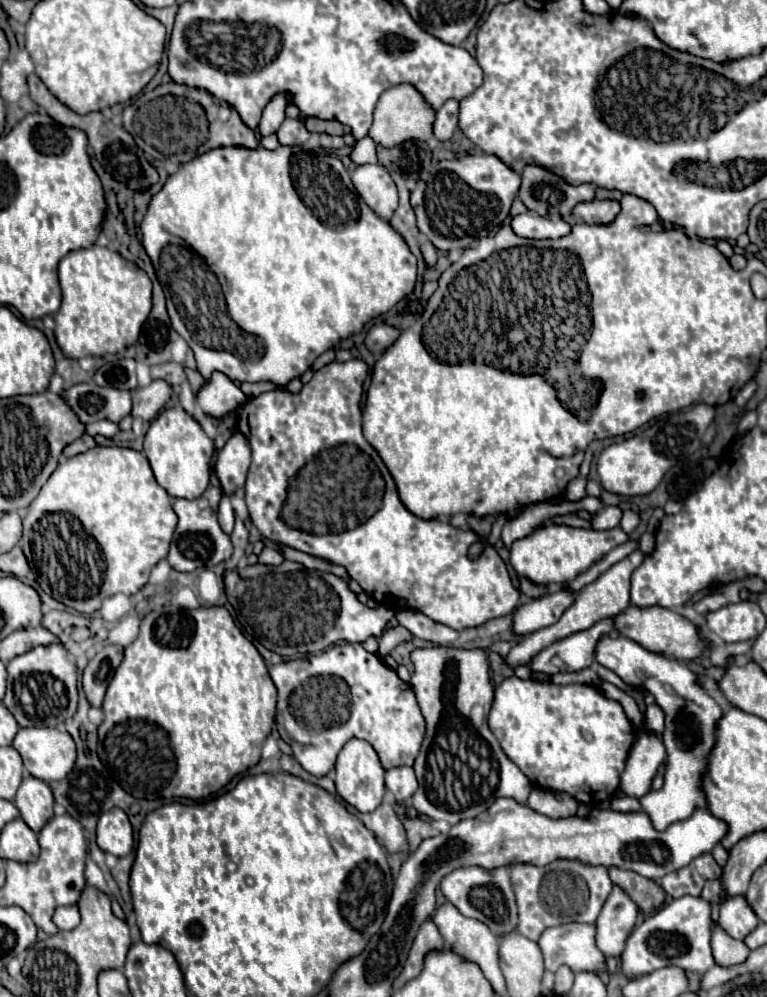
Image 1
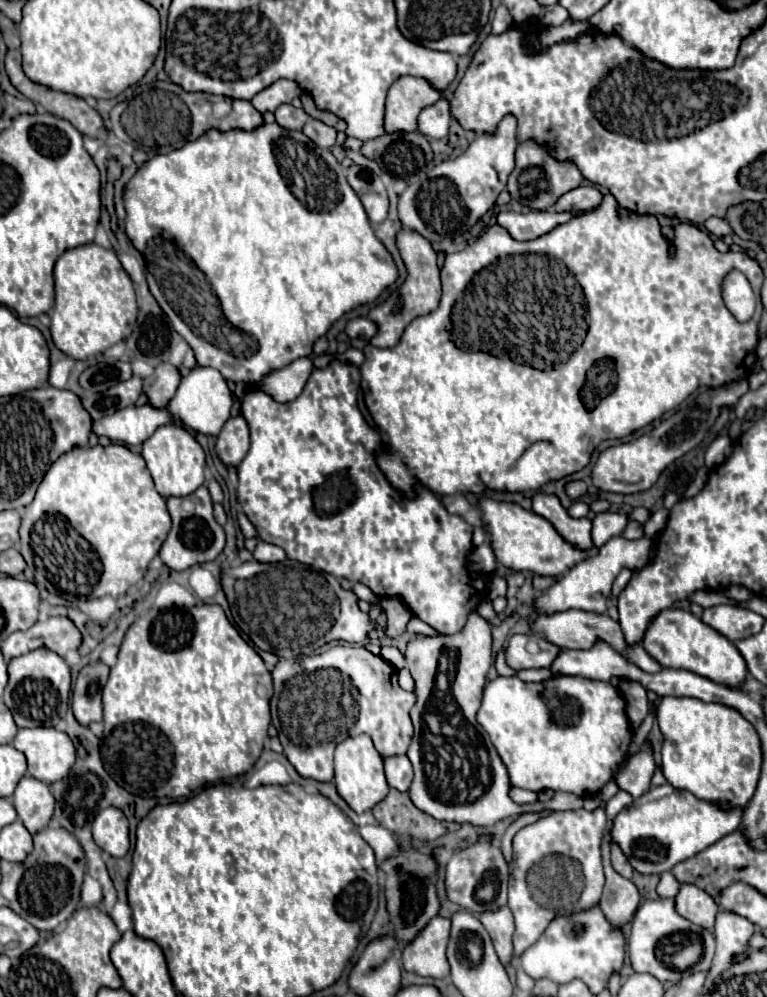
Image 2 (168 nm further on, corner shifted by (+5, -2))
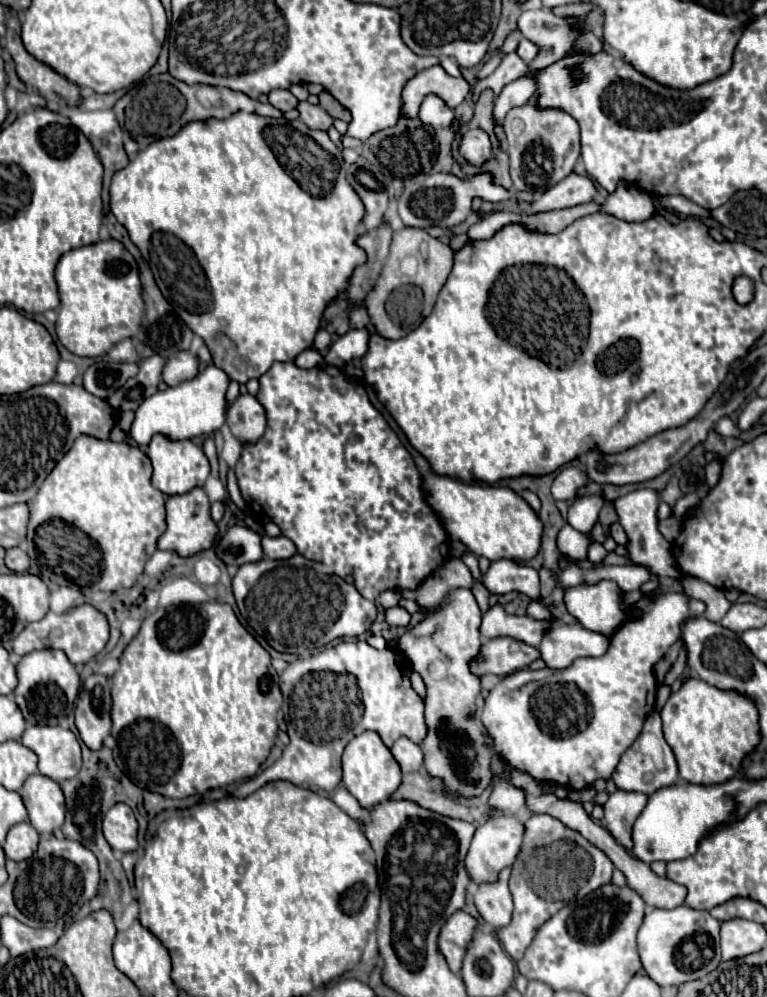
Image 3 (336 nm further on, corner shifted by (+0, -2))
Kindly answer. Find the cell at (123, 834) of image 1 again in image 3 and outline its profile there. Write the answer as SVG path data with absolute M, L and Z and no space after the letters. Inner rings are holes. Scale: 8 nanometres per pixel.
M115 804L103 816L102 831L113 850L125 854L137 850L137 820L127 804Z

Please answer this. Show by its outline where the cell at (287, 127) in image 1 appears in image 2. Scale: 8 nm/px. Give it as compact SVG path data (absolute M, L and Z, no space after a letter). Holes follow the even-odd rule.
M280 104L274 112L276 116L276 122L284 128L290 128L290 130L302 130L304 122L308 122L308 114L304 112L304 108L294 108L292 104Z

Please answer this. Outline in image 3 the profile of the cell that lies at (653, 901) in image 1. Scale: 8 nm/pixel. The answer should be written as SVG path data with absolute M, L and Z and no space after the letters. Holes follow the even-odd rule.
M616 790L609 795L603 804L603 823L607 830L613 834L615 842L625 850L633 848L631 840L631 826L637 820L647 803L647 796L638 792L625 792Z

